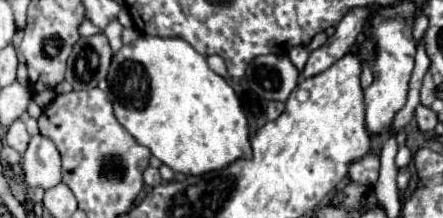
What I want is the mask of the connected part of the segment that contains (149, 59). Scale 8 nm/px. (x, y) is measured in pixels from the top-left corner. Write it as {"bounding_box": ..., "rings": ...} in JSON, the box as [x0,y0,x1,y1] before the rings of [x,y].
{"bounding_box":[107,36,253,176],"rings":[[[139,36],[135,42],[123,46],[113,56],[107,84],[109,100],[115,108],[119,124],[173,172],[195,176],[227,168],[239,158],[249,160],[253,156],[249,124],[237,94],[223,76],[215,74],[207,66],[205,56],[195,52],[193,46],[181,38]]]}

